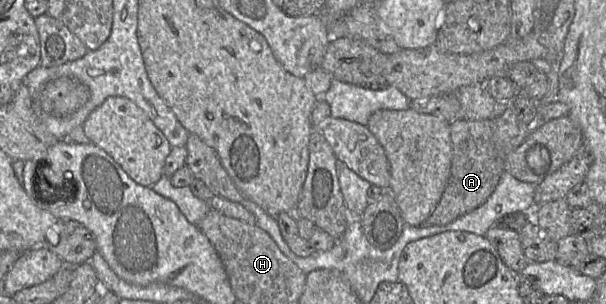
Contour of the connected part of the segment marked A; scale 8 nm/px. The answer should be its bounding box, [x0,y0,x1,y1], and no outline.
[424,102,532,226]

